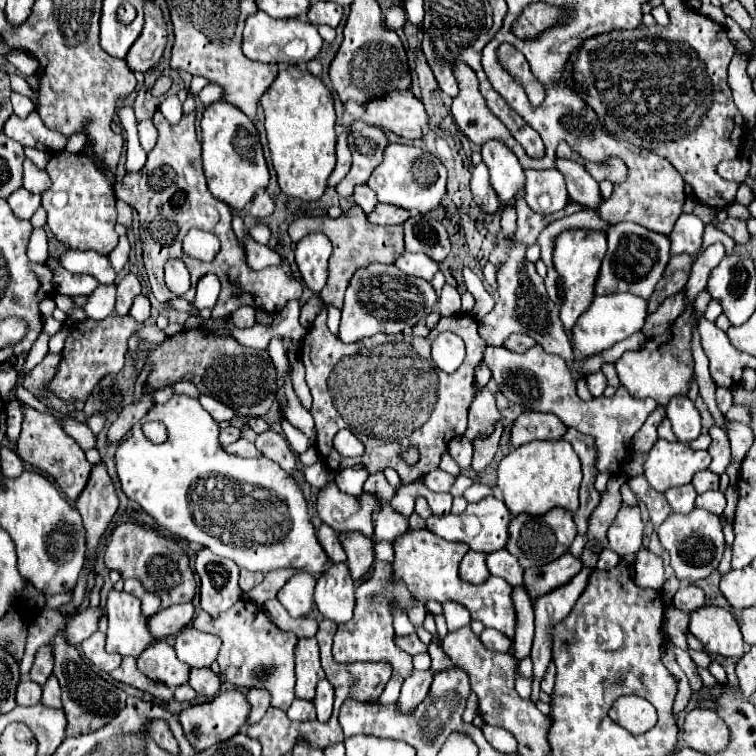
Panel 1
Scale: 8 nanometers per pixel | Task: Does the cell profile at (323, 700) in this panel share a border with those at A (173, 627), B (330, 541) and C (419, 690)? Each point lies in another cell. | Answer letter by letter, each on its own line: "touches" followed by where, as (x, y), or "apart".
A: apart
B: apart
C: apart

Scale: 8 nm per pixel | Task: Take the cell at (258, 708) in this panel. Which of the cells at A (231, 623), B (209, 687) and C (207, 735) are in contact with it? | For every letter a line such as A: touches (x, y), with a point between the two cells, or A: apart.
A: touches (266, 691)
B: apart
C: touches (250, 709)

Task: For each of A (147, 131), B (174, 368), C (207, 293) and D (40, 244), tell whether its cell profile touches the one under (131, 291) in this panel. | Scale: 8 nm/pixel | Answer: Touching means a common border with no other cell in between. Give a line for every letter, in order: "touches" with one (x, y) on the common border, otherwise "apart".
A: apart
B: apart
C: apart
D: apart

